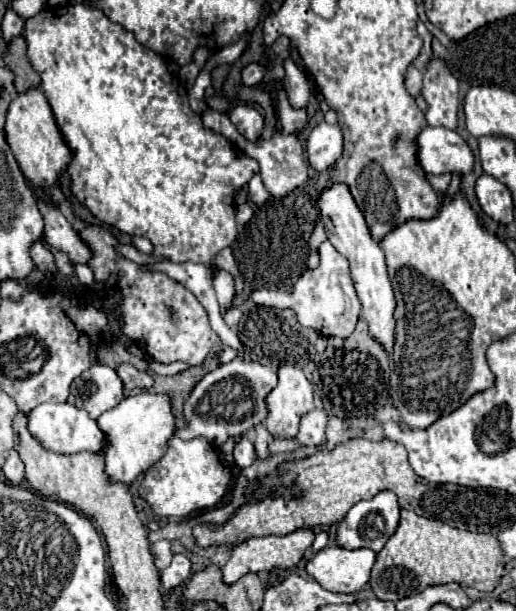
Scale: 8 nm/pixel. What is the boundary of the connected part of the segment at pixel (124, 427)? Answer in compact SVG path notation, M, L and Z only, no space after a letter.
M141 392L127 396L119 406L107 410L97 418L99 428L107 436L107 446L103 448L107 474L115 482L131 484L139 474L151 468L167 450L169 438L175 434L175 416L173 416L173 398L169 394Z

